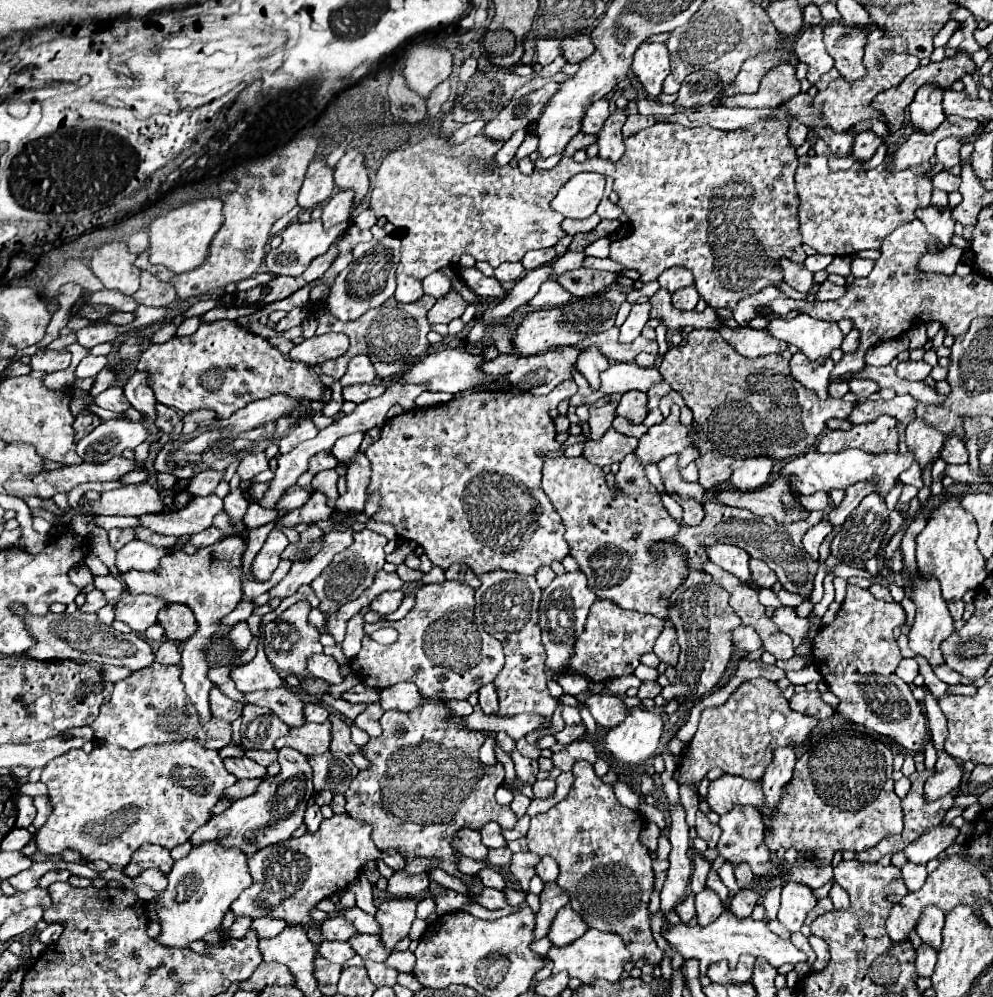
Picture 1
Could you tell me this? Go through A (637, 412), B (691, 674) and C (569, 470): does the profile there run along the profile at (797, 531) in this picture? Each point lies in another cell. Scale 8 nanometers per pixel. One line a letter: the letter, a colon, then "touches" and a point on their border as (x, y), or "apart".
A: apart
B: touches (696, 570)
C: touches (681, 549)

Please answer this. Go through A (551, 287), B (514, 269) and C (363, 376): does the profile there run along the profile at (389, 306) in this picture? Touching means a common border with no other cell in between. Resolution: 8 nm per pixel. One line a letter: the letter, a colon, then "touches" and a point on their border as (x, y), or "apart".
A: apart
B: apart
C: touches (355, 356)

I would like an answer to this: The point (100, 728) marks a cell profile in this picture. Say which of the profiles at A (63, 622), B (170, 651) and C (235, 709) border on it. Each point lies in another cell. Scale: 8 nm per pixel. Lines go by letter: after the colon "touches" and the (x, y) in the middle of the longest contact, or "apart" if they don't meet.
A: touches (144, 667)
B: touches (165, 664)
C: touches (221, 719)

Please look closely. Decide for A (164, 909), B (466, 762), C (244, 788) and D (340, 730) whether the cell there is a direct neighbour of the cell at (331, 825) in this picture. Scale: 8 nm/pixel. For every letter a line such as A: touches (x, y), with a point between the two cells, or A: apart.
A: touches (245, 888)
B: touches (372, 839)
C: apart
D: apart

